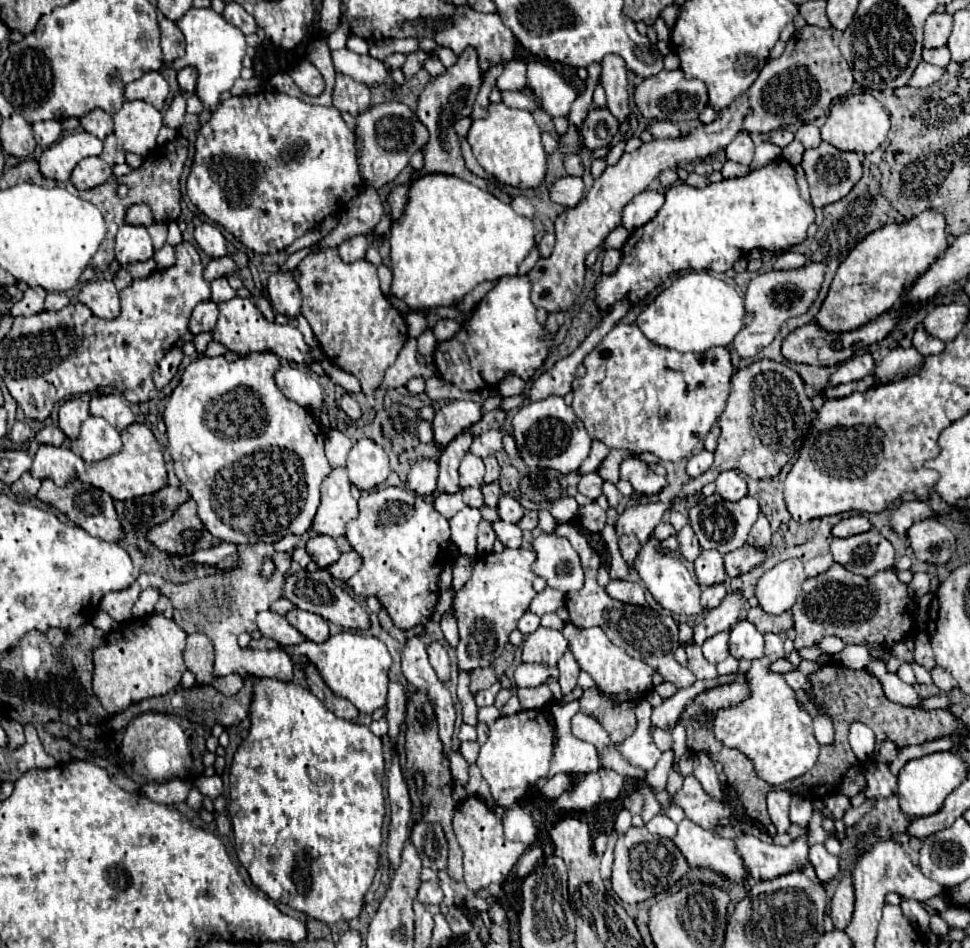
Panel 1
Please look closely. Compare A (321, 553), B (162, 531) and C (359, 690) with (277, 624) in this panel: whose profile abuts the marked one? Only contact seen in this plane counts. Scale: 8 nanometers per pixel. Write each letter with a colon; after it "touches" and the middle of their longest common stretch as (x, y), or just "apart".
A: apart
B: apart
C: touches (292, 644)

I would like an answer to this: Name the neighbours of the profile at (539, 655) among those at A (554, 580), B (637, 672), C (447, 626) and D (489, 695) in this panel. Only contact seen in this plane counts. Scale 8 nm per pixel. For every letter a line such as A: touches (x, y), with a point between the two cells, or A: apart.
A: apart
B: touches (565, 637)
C: apart
D: apart

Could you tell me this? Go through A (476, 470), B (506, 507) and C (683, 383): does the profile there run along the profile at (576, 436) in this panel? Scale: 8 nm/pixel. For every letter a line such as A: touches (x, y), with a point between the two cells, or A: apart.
A: apart
B: apart
C: touches (582, 423)

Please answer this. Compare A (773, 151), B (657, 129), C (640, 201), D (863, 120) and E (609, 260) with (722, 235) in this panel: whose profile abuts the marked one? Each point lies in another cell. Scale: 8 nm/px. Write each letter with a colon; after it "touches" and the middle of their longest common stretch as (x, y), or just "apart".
A: touches (766, 164)
B: apart
C: touches (654, 216)
D: apart
E: touches (616, 266)

